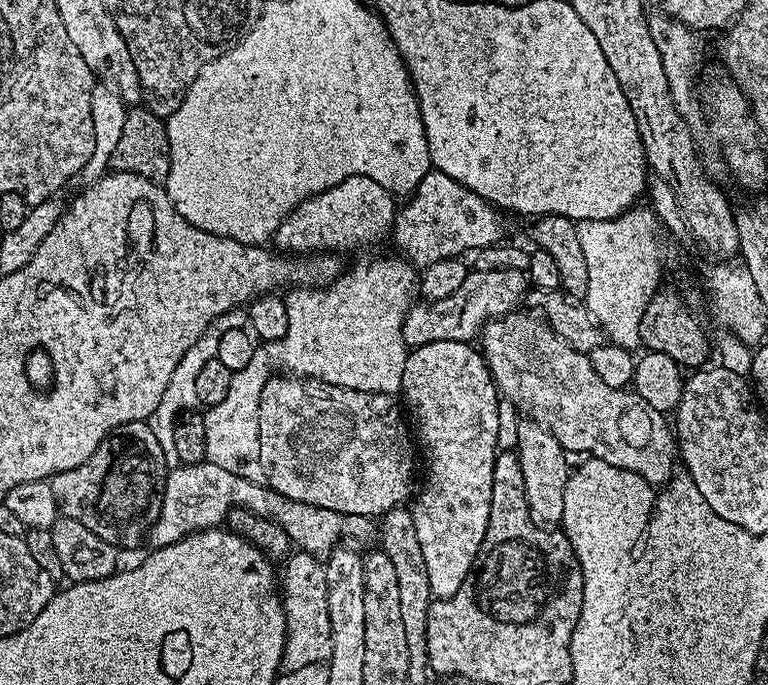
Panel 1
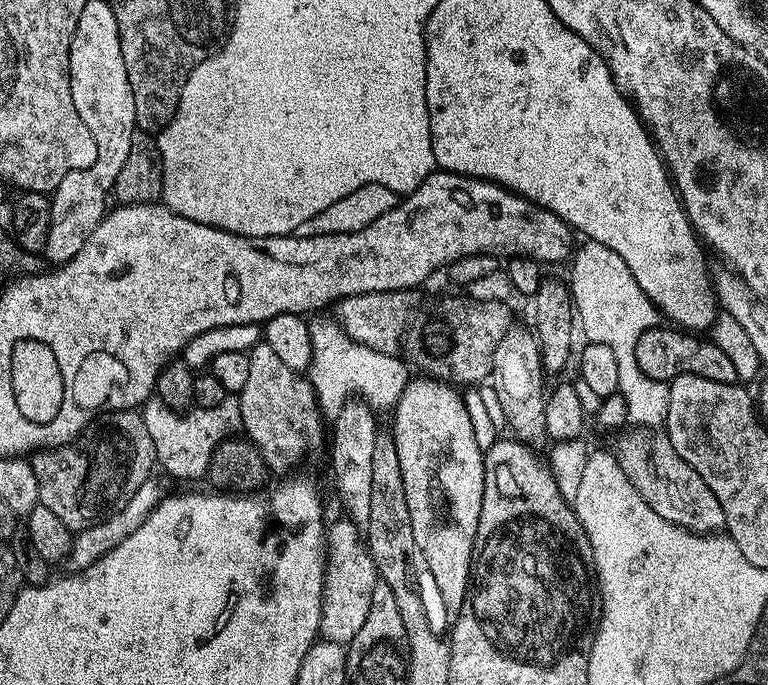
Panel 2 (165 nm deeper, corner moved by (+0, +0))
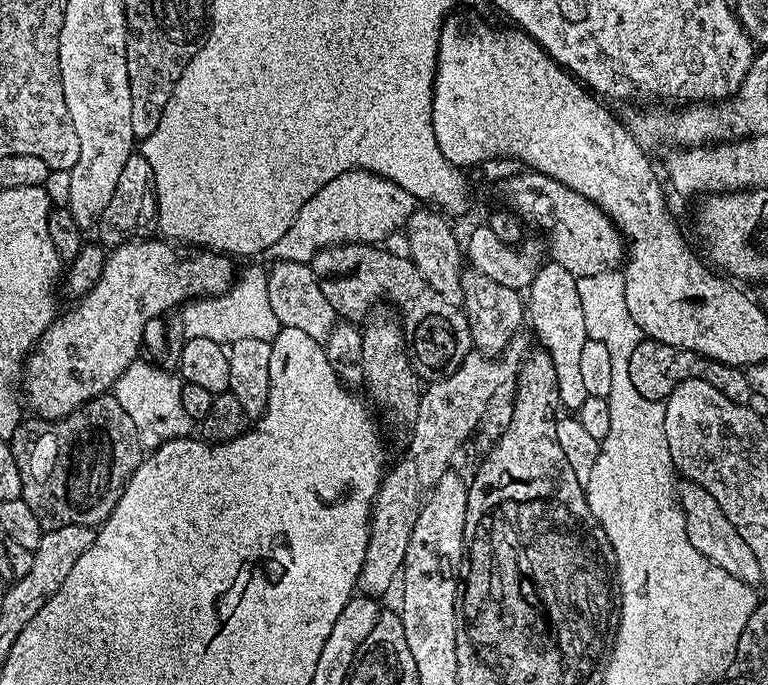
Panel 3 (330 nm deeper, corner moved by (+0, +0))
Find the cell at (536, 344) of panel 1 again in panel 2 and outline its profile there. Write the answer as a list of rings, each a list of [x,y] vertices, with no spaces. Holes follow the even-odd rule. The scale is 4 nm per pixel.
[[[632,426],[624,434],[614,447],[616,461],[622,466],[626,478],[630,478],[634,490],[642,494],[642,502],[646,502],[658,518],[666,518],[666,522],[676,528],[701,534],[716,534],[724,528],[722,505],[718,498],[714,498],[714,490],[710,490],[710,486],[702,482],[702,474],[674,450],[667,431]]]

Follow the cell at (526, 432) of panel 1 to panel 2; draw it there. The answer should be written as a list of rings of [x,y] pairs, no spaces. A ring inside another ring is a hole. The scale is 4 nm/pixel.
[[[513,326],[494,350],[490,385],[505,422],[512,427],[511,435],[529,446],[540,446],[548,435],[544,379],[546,373],[540,361],[540,343],[536,340],[535,331],[531,327]]]

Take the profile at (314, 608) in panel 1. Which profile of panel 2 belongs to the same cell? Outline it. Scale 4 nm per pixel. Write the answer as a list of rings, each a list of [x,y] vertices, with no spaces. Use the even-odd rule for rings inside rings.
[[[341,518],[326,528],[326,563],[324,565],[324,597],[322,598],[322,622],[320,636],[347,646],[362,630],[366,614],[370,611],[370,598],[378,583],[378,573],[372,556],[366,547],[365,537],[357,524]]]

